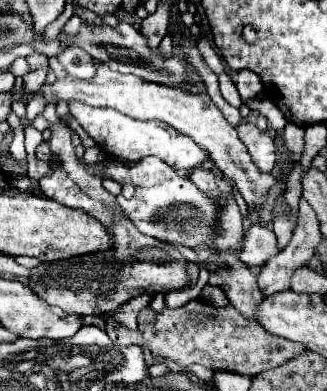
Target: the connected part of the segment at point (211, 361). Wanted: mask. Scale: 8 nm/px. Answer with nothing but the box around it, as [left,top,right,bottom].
[107,299,309,375]

